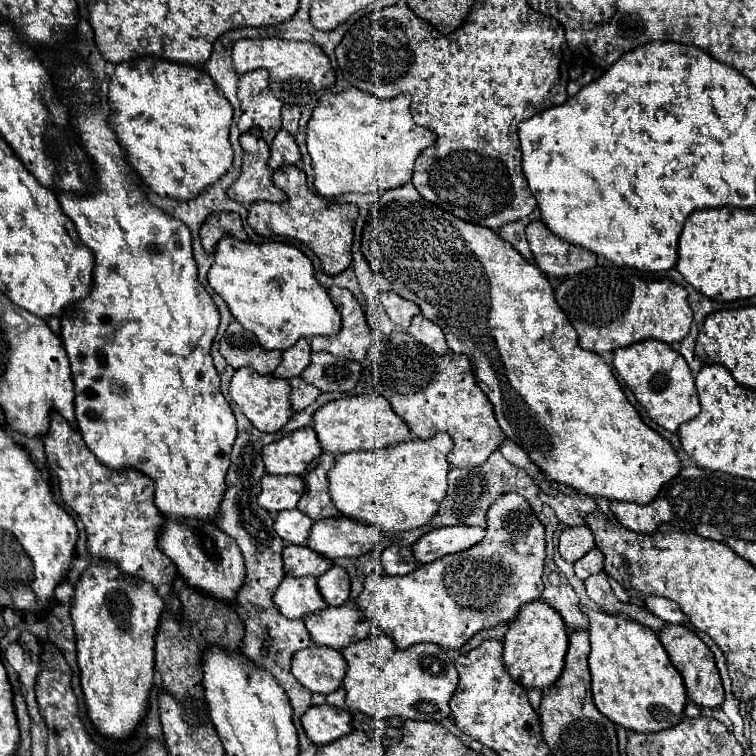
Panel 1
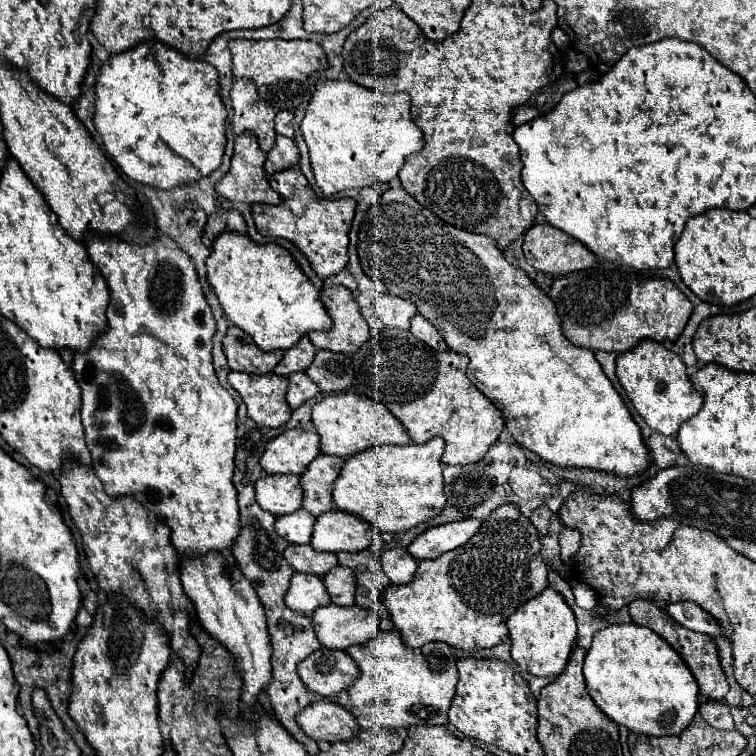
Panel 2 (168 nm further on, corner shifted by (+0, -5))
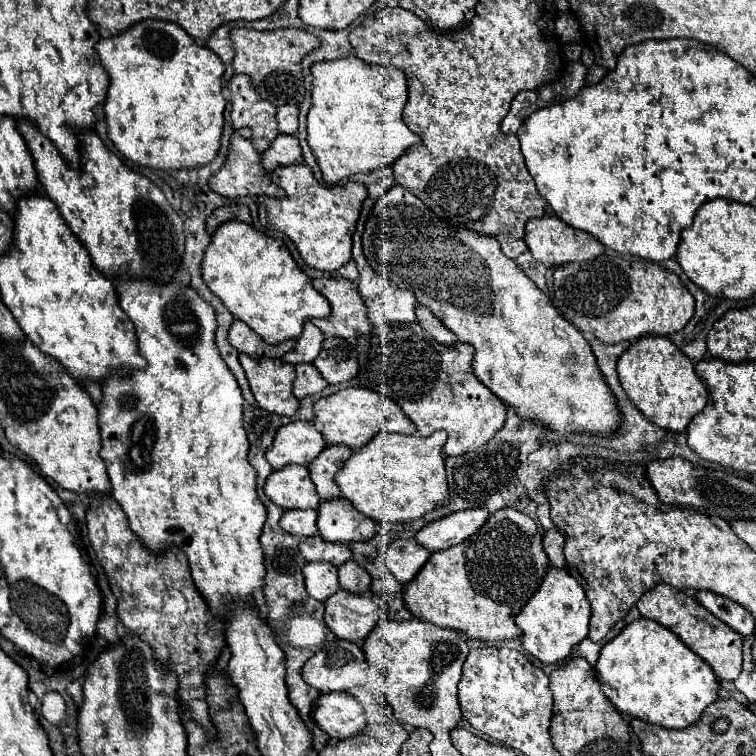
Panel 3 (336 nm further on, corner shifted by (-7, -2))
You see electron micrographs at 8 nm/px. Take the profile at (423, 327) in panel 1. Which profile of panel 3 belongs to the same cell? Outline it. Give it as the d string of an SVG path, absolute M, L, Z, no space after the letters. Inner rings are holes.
M423 305L417 307L417 323L427 331L431 333L441 345L455 345L457 343L457 337Z

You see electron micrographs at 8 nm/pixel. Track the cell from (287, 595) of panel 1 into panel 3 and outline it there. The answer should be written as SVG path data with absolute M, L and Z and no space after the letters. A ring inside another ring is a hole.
M307 563L303 567L303 577L305 577L307 593L317 601L325 601L341 589L337 579L337 569L333 565Z

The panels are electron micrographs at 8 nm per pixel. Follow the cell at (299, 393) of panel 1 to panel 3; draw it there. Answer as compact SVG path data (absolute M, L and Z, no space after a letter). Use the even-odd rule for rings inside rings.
M313 363L295 365L295 371L297 371L297 379L293 383L293 395L297 399L303 399L307 395L317 395L327 387L327 381L321 377L321 373L317 373Z

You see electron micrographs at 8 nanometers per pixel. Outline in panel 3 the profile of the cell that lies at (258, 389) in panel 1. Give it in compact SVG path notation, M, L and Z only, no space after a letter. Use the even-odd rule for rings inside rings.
M243 353L239 355L239 363L261 409L285 417L293 417L297 413L299 401L291 393L291 385L295 381L293 365L285 365L281 359L255 361Z

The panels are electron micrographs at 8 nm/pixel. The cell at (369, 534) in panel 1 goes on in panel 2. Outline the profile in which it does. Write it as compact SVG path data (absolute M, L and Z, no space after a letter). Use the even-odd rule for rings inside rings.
M330 510L316 518L312 532L312 548L318 552L362 552L372 544L374 526L366 520L342 512Z

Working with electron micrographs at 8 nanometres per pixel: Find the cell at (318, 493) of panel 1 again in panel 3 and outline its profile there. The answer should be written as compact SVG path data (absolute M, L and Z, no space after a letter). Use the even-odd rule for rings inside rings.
M327 445L317 459L311 461L309 473L311 481L317 487L317 495L321 501L331 501L339 497L339 489L335 483L335 475L343 467L343 463L353 455L353 451L345 445Z

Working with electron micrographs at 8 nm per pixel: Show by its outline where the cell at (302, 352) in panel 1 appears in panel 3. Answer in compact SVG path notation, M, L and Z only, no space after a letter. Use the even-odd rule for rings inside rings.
M307 321L305 327L303 327L301 337L297 339L297 347L293 351L285 353L283 363L291 363L291 365L313 363L313 359L321 351L321 345L323 345L323 333L311 321Z

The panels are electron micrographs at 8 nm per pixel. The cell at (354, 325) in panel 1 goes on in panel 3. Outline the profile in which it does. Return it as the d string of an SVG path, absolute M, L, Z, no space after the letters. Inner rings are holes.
M313 279L313 285L331 303L331 315L325 321L313 321L325 337L357 339L369 333L367 307L357 287L347 279Z

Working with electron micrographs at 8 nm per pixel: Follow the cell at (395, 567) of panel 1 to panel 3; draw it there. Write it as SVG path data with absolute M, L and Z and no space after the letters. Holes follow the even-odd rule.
M397 539L389 545L385 561L395 579L401 585L405 585L417 575L417 571L425 565L429 555L431 553L425 547L421 547L415 539Z

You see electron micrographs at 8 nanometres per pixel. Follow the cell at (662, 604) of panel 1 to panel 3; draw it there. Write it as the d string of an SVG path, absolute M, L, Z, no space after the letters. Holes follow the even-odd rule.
M699 591L695 599L699 605L703 605L709 613L713 613L719 621L729 625L739 635L747 637L753 633L753 619L749 617L749 613L745 613L745 609L741 609L741 605L709 591Z

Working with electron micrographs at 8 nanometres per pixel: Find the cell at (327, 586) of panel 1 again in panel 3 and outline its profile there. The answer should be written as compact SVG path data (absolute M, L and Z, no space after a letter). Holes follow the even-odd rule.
M347 561L339 567L339 583L341 589L349 593L365 593L371 585L371 575L355 561Z

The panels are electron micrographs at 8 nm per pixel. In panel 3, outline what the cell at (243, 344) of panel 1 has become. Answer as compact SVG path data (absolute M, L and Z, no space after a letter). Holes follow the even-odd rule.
M233 321L231 329L229 329L229 343L239 351L239 353L245 353L253 359L261 359L261 357L267 357L267 359L281 359L289 349L295 347L295 341L289 339L289 341L283 341L279 345L269 345L265 343L257 333L253 333L253 329L249 329L243 321Z

